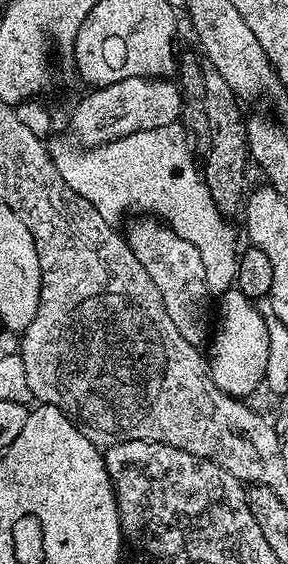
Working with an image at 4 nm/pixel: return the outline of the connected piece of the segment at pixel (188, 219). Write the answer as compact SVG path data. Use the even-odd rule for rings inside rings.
M176 123L84 148L79 151L83 153L69 154L67 161L56 160L55 166L61 179L65 179L81 199L89 199L89 203L101 211L101 219L119 223L123 209L140 209L140 214L158 219L193 243L201 253L209 288L218 295L227 288L225 275L228 276L229 266L236 262L239 246L229 226L232 224L217 211L217 203L213 203L213 195L209 195L209 187L203 182L200 166L191 158L190 144L186 129Z

